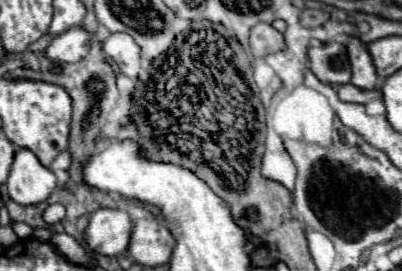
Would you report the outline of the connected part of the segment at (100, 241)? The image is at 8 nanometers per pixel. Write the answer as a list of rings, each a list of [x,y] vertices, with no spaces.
[[[98,209],[90,217],[86,229],[88,247],[100,255],[128,253],[128,237],[132,237],[132,219],[120,209]]]

